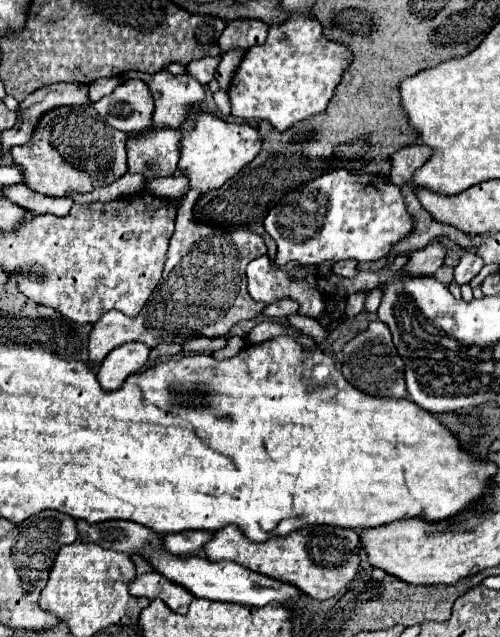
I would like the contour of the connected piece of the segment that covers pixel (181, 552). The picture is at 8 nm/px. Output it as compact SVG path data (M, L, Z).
M176 532L176 534L166 534L164 536L164 546L178 554L178 556L190 556L196 554L208 540L210 532Z

